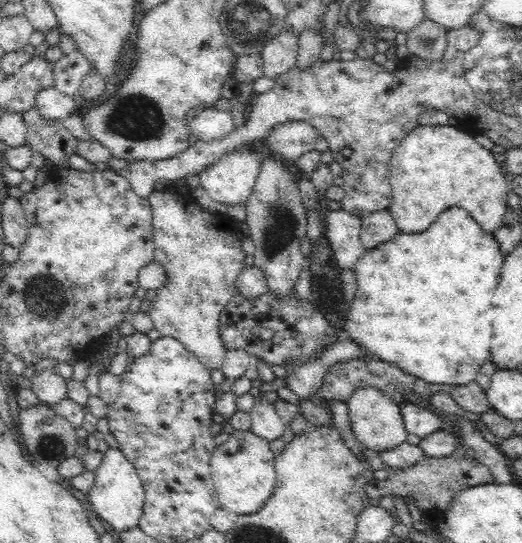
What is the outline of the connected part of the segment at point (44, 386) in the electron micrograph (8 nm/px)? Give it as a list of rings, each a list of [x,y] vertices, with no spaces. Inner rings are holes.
[[[42,371],[39,375],[30,378],[32,392],[38,396],[40,403],[54,407],[60,405],[64,399],[68,399],[67,383],[60,375],[53,371]]]

